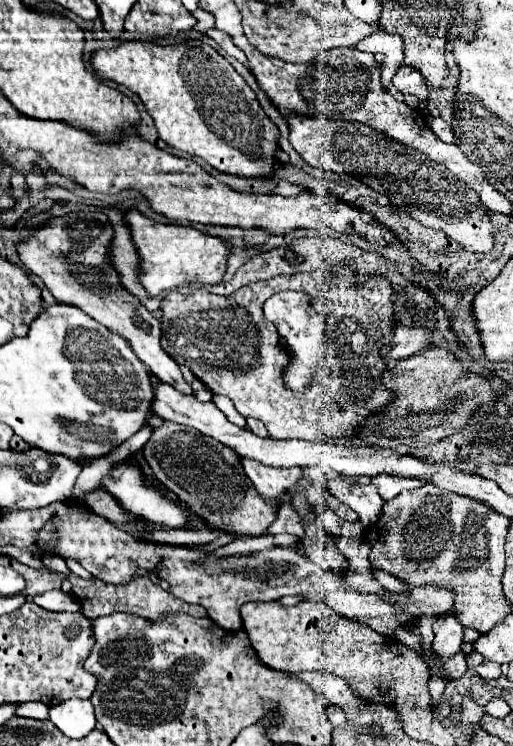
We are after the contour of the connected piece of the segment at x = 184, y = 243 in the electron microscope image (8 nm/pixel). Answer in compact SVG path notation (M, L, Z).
M129 210L123 222L131 232L131 240L139 256L139 282L149 298L187 286L193 280L201 284L219 284L223 280L229 256L229 246L225 244L225 240L207 236L191 226L153 224L137 210Z

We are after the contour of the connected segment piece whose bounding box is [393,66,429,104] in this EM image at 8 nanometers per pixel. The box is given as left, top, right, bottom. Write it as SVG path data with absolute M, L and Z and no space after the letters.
M401 66L397 70L397 74L393 76L393 86L401 92L401 94L415 94L423 104L427 102L429 90L425 86L425 80L421 78L421 74L417 74L415 68L411 66Z

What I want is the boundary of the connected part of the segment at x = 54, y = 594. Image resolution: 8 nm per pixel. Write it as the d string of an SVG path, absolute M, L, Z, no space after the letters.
M61 590L43 592L43 594L35 596L33 602L51 612L79 612L81 610L81 604L71 594L65 594Z

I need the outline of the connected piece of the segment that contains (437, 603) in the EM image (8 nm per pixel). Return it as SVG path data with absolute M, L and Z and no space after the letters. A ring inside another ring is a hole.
M405 584L409 590L411 600L407 600L403 594L391 594L389 596L393 600L399 600L399 604L403 608L407 608L413 616L421 616L423 612L441 616L447 614L453 606L453 592L451 590L443 590L443 588L435 588L435 586L409 586Z

